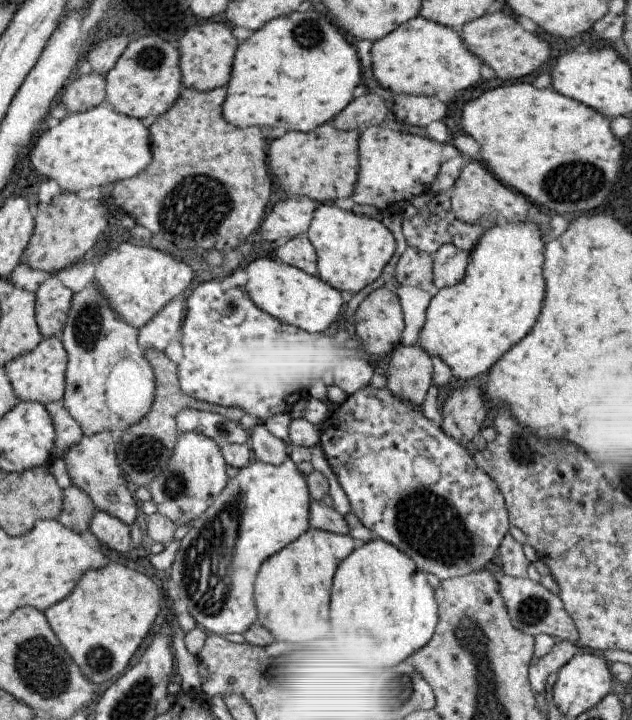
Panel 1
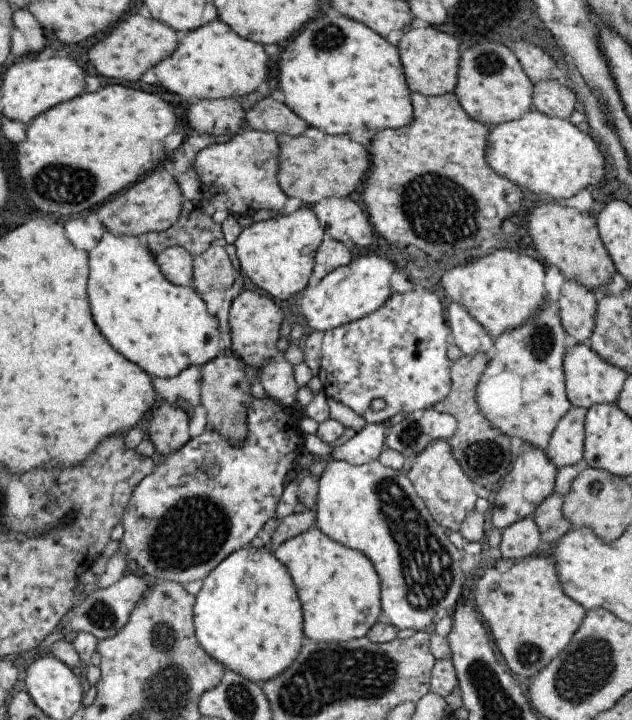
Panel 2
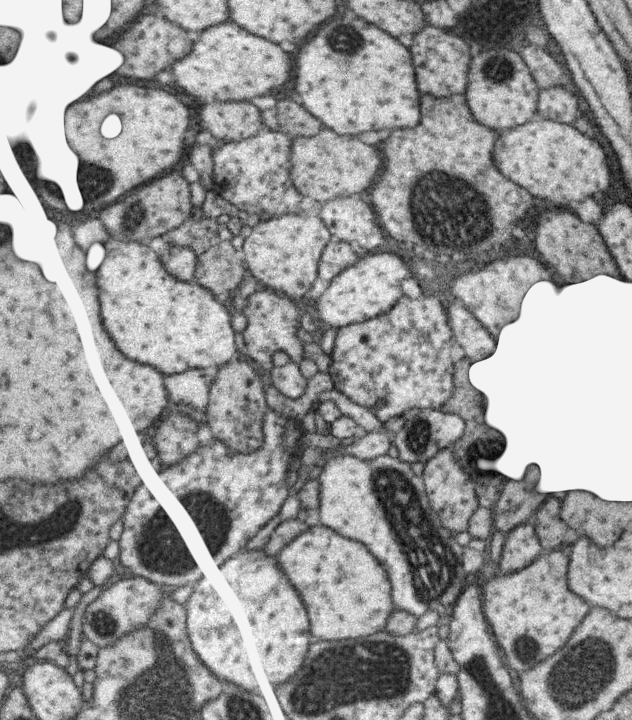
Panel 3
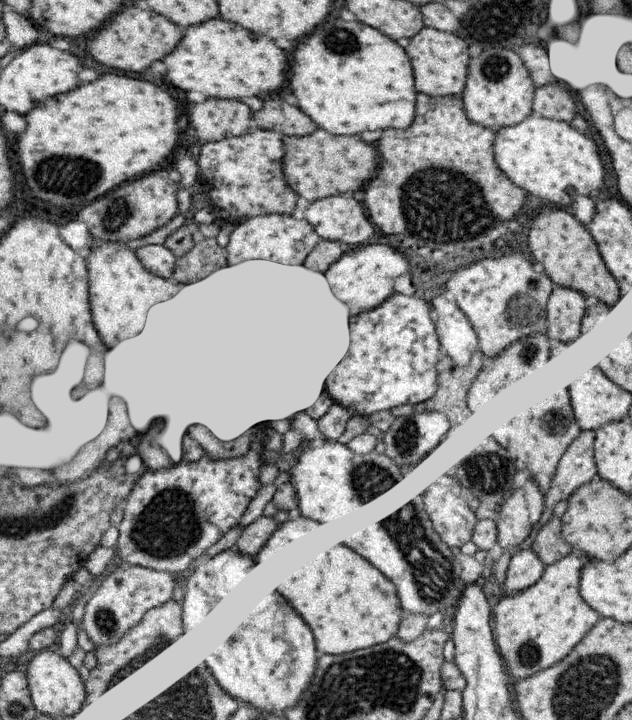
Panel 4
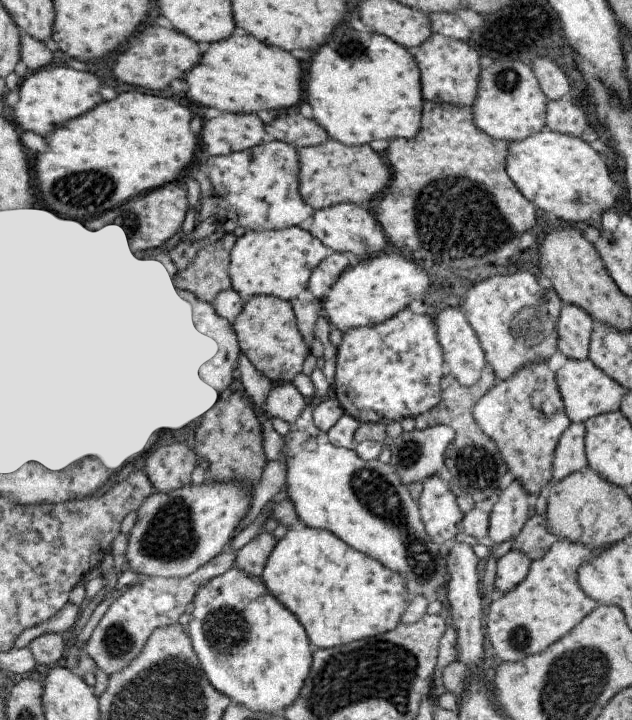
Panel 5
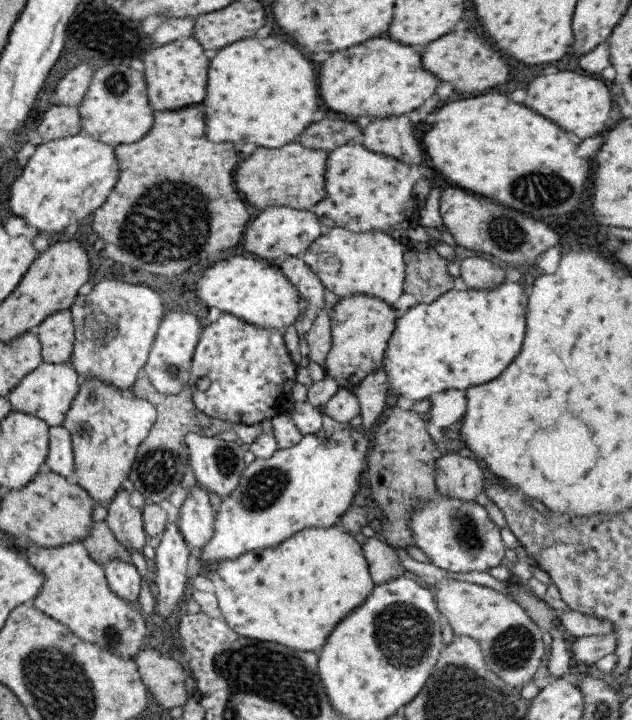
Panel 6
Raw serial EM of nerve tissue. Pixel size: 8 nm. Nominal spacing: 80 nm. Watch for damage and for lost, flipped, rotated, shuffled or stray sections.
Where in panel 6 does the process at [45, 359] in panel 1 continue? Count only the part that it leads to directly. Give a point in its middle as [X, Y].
[49, 392]

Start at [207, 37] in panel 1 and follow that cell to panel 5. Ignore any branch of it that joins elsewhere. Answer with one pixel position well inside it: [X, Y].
[450, 69]

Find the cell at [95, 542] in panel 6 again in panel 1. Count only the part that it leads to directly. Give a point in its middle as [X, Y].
[78, 511]

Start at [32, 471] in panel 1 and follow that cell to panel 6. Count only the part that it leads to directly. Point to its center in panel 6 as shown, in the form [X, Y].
[52, 511]

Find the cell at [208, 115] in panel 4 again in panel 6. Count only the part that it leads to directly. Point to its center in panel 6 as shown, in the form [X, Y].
[395, 137]

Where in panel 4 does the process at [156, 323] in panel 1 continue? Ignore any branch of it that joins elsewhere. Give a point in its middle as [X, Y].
[455, 333]

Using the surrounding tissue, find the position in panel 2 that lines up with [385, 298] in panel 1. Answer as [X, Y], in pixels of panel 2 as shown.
[246, 298]

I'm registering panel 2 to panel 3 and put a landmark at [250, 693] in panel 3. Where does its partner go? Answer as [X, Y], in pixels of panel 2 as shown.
[254, 692]

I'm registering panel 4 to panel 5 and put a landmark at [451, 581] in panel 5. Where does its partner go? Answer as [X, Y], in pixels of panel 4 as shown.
[458, 590]

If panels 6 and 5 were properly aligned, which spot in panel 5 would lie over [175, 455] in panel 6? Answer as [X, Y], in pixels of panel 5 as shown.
[456, 455]

